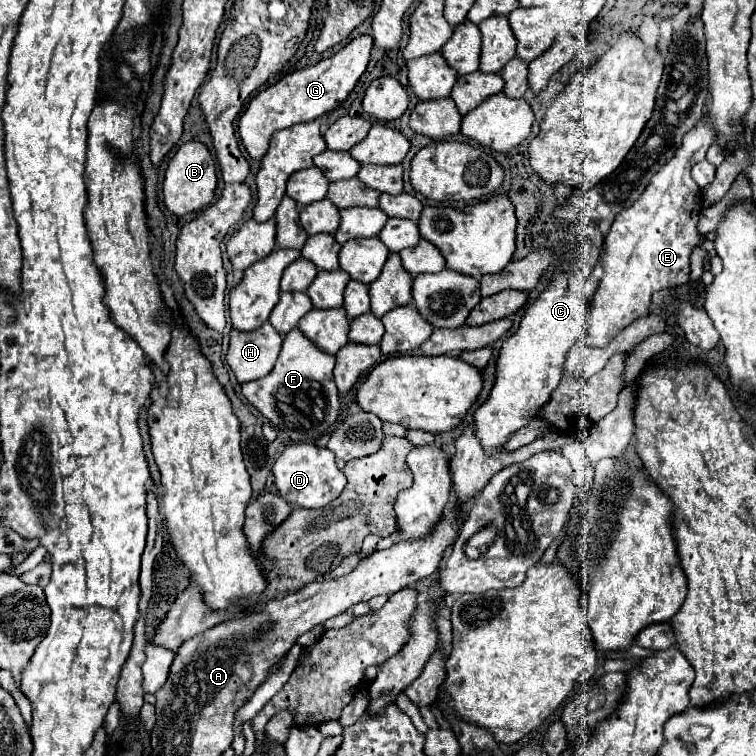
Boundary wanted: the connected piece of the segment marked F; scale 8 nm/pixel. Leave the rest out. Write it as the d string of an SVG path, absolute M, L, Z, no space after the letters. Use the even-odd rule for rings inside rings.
M295 328L285 334L275 368L255 382L245 382L243 396L293 442L315 442L321 434L331 430L339 416L339 392L333 380L333 368L335 356L323 354Z

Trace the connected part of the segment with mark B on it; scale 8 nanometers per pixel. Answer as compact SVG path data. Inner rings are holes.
M197 140L181 144L169 162L169 168L165 172L165 182L163 182L165 206L169 208L169 212L177 216L185 216L195 210L203 210L205 206L211 204L215 196L215 188L217 188L217 168L207 146Z

